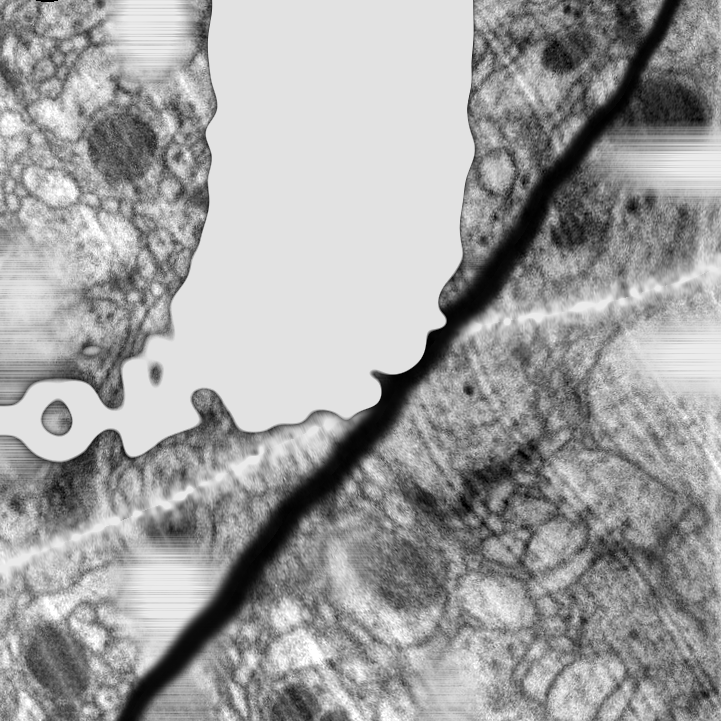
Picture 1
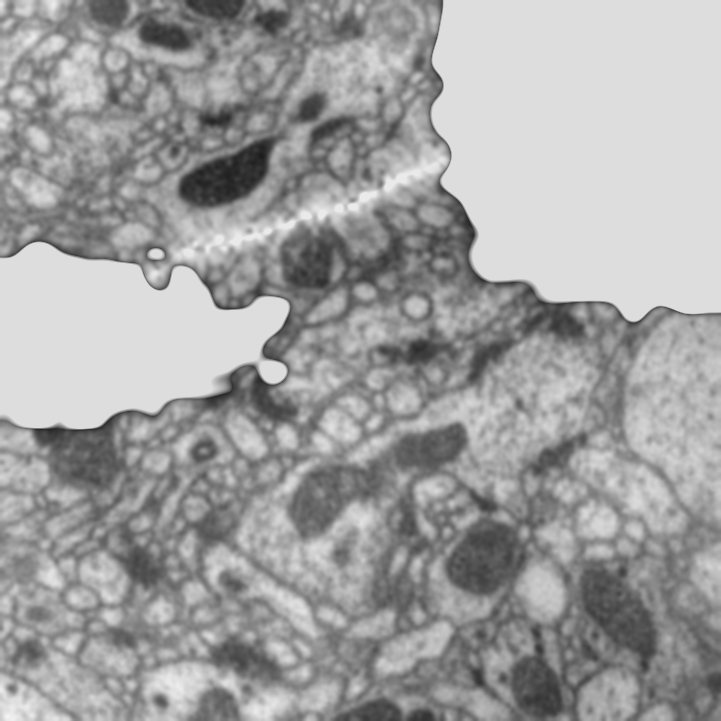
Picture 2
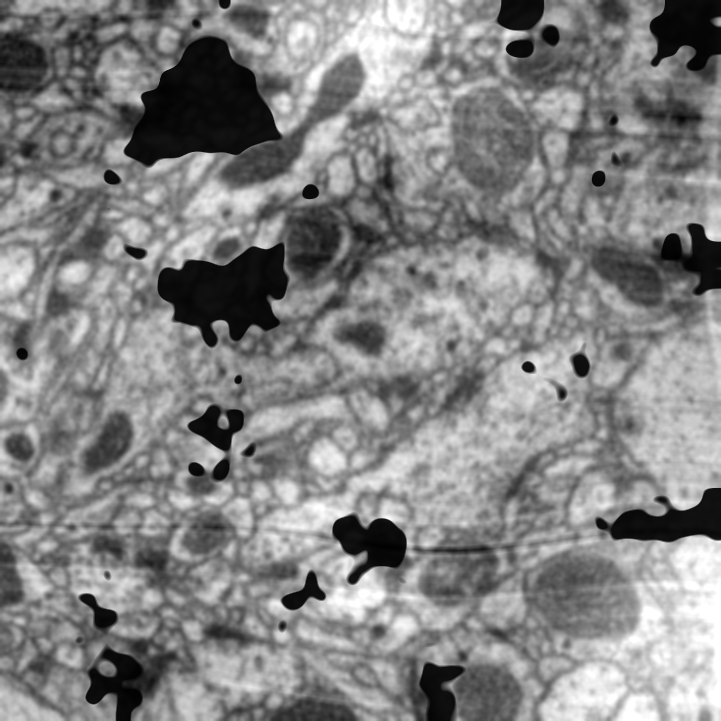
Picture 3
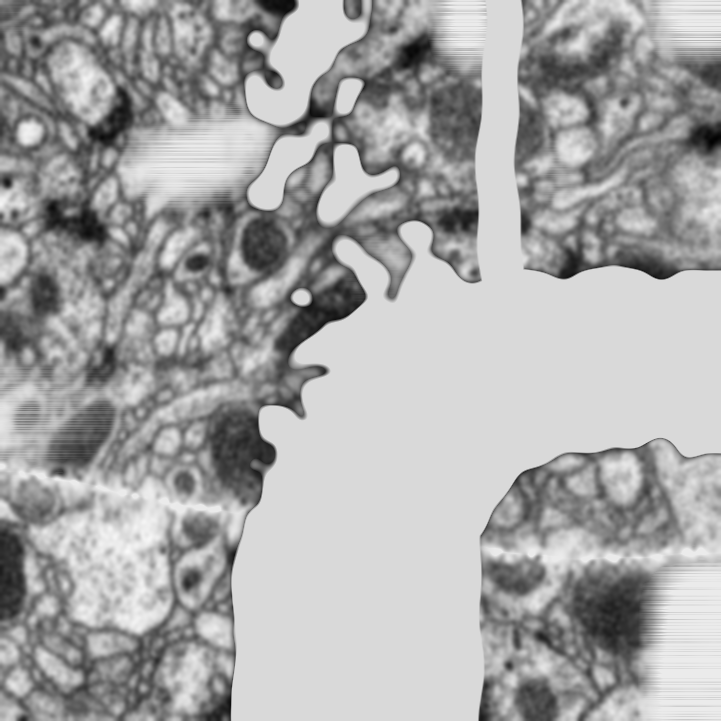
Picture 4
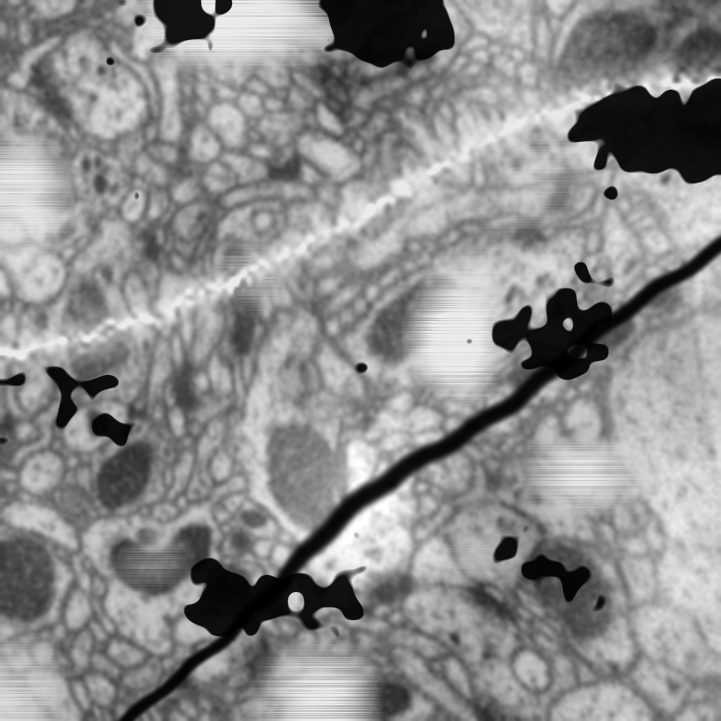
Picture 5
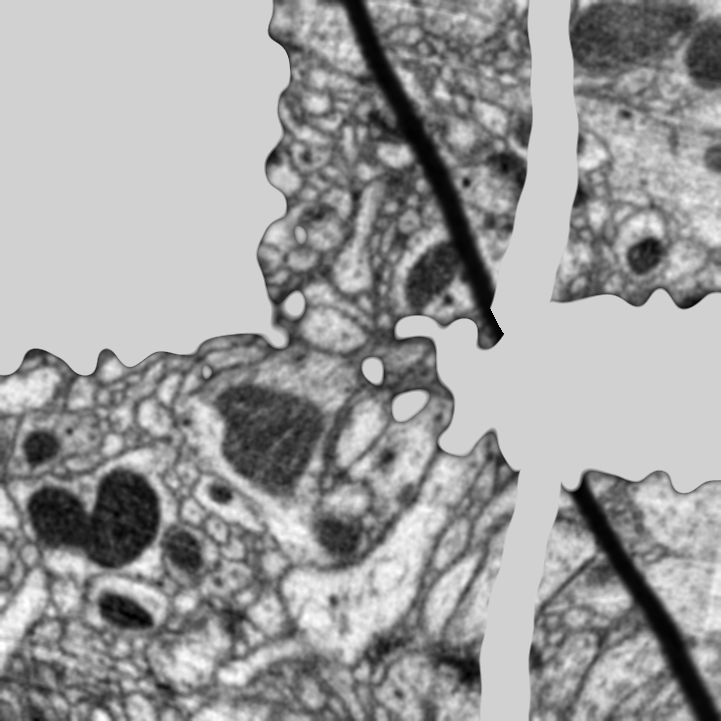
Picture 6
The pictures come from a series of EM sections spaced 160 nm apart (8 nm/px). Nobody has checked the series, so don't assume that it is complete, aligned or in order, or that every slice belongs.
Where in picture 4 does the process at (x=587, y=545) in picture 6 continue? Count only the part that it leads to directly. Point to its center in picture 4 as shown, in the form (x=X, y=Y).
(x=524, y=567)

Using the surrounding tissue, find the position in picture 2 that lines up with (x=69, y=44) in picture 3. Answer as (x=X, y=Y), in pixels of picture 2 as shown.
(x=26, y=50)

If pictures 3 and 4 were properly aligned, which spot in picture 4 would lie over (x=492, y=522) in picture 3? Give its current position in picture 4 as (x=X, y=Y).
(x=515, y=511)

